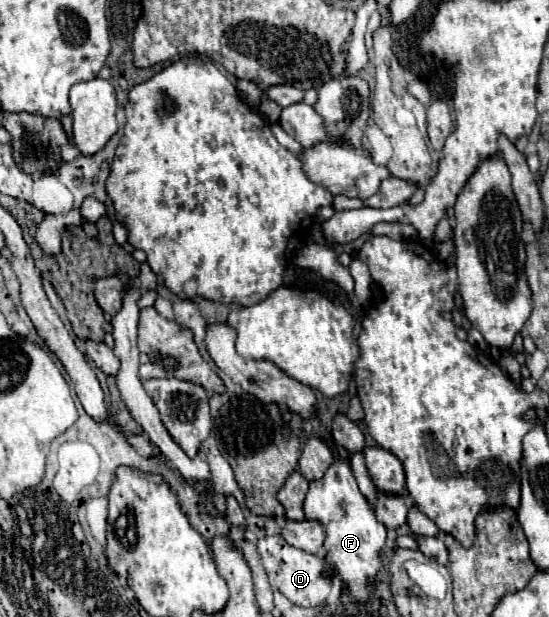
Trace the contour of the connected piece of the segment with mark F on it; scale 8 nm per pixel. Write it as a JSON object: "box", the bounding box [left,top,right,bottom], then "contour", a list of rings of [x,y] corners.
{"box":[304,459,386,599],"contour":[[[336,459],[322,479],[310,481],[310,491],[304,501],[306,519],[316,519],[324,523],[326,541],[324,549],[328,559],[336,563],[336,575],[342,577],[344,587],[352,595],[352,599],[368,599],[372,593],[370,583],[376,579],[378,569],[382,567],[378,551],[386,541],[386,527],[380,523],[368,503],[368,499],[360,493],[352,467],[340,459]]]}

